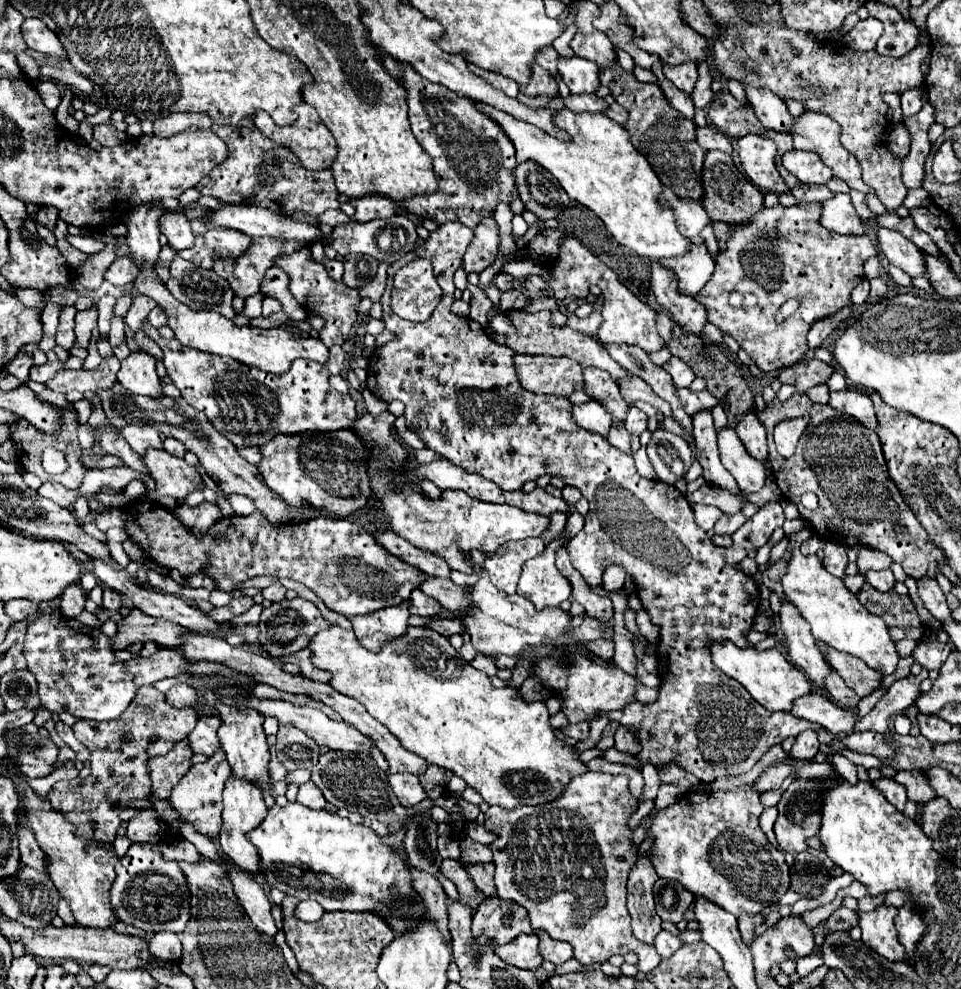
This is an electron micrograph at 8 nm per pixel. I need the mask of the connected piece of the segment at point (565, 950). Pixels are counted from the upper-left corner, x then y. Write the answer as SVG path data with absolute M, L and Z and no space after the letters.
M538 929L536 935L540 937L540 953L546 961L560 965L572 957L572 945L568 945L566 941L556 941L556 939L548 937L542 929Z

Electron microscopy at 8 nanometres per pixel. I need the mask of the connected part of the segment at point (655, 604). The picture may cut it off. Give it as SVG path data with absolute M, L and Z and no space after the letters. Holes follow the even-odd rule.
M446 221L438 225L436 231L430 233L426 245L414 249L404 259L392 263L388 267L388 283L382 295L384 305L384 323L386 329L398 335L396 341L378 347L368 361L368 389L380 397L382 401L400 399L406 405L406 423L414 429L426 443L428 449L440 453L448 461L456 463L468 473L480 473L484 479L494 481L502 489L522 489L526 481L536 481L542 475L562 477L566 485L576 487L582 497L590 501L590 513L582 531L572 537L564 547L570 555L570 561L576 569L606 569L608 565L622 565L630 571L636 581L636 593L644 609L650 615L650 621L660 625L660 651L658 651L658 677L660 677L660 695L656 703L644 705L638 701L626 705L624 709L608 713L610 721L618 721L620 725L632 729L638 737L640 751L634 755L640 765L652 763L656 769L662 765L678 765L680 769L692 773L704 783L714 781L716 777L730 777L746 773L772 745L782 743L786 737L796 737L806 729L816 729L820 743L828 745L834 735L828 735L824 727L816 723L808 723L804 719L796 719L790 713L768 711L756 703L740 683L720 675L714 669L710 659L710 641L730 639L732 643L746 647L748 641L744 633L752 627L754 617L760 607L760 593L752 577L744 575L738 569L738 563L748 557L750 551L766 545L774 533L774 529L782 527L784 511L778 501L770 501L758 509L756 515L744 523L736 535L732 547L714 547L704 529L694 523L692 507L686 497L672 485L644 479L636 473L634 459L624 455L616 447L612 447L600 435L592 435L576 425L572 419L572 403L566 397L558 395L540 395L528 391L520 385L512 351L506 345L494 343L480 323L470 317L460 317L450 311L454 299L454 271L462 265L464 251L472 241L474 231L464 227L460 221ZM412 257L424 257L432 263L438 285L442 287L442 301L434 309L432 317L424 323L412 323L400 319L390 309L390 291L392 291L392 273L396 273L402 265L412 261ZM474 389L474 395L466 393Z

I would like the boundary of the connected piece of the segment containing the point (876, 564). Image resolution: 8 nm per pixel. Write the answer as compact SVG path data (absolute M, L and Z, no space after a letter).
M862 547L860 549L860 555L858 555L858 569L860 573L868 571L868 569L888 569L892 565L892 557L888 557L886 553L882 551L876 551L872 547Z

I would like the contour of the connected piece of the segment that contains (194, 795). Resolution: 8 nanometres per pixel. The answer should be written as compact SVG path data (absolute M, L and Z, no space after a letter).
M218 749L208 761L196 763L190 767L190 771L180 779L180 783L172 789L170 805L178 811L178 815L186 821L190 821L200 833L208 837L216 837L220 833L222 823L222 789L224 781L228 779L228 773L232 773L232 767L224 755L222 749Z

